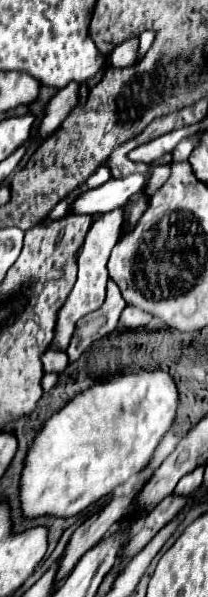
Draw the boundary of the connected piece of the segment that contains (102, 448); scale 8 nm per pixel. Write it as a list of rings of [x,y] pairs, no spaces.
[[[162,369],[140,371],[114,377],[106,383],[94,383],[86,391],[78,393],[64,409],[54,413],[38,431],[34,443],[28,449],[28,457],[22,471],[22,511],[26,517],[58,515],[70,517],[84,511],[100,497],[112,493],[114,487],[128,481],[128,477],[140,473],[152,459],[154,449],[170,427],[174,427],[176,409],[180,397],[176,379]]]

